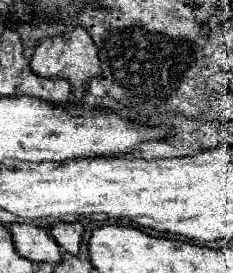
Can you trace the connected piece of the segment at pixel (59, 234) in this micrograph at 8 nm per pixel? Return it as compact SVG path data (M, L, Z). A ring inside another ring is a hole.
M59 222L55 226L51 226L51 238L69 254L77 256L79 254L79 242L83 236L83 226L81 224L65 224Z

